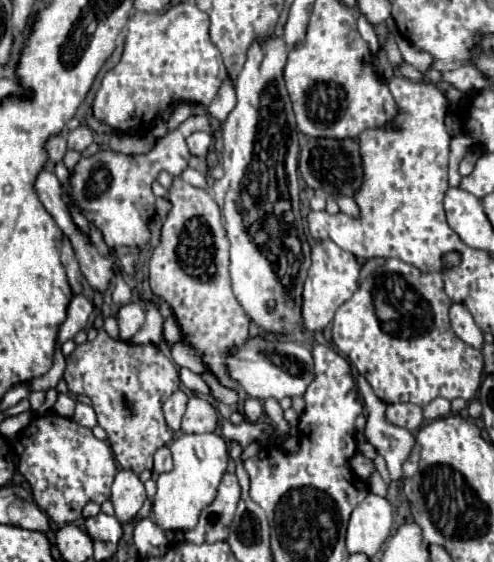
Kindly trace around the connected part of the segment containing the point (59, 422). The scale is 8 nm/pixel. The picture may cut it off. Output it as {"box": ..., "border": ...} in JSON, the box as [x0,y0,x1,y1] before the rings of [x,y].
{"box":[19,415,117,525],"border":[[[55,415],[55,419],[33,419],[31,425],[27,425],[27,429],[19,433],[19,441],[25,445],[25,451],[19,461],[19,473],[29,481],[39,509],[43,509],[57,525],[81,519],[81,509],[85,507],[85,503],[95,501],[101,505],[111,497],[111,483],[115,479],[117,465],[111,455],[111,449],[105,447],[107,443],[95,439],[91,429],[83,429],[81,425],[75,425],[75,421]]]}

